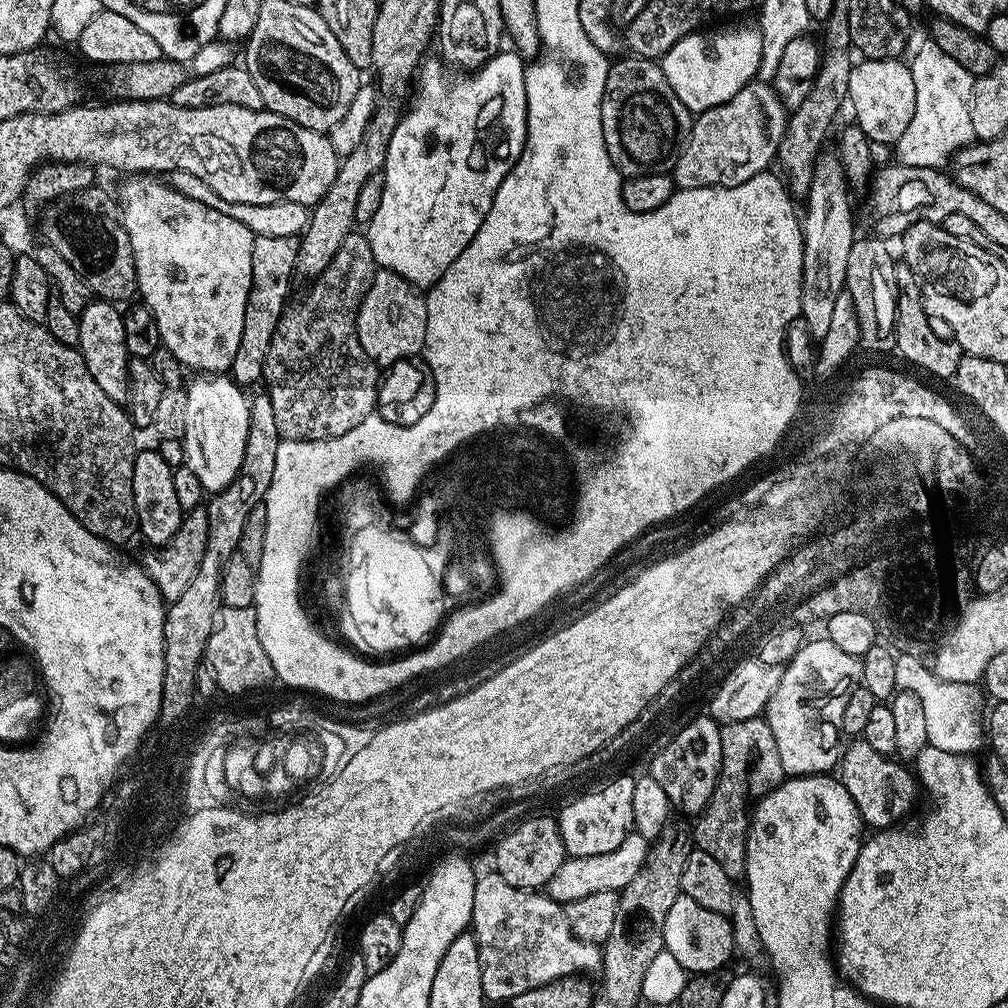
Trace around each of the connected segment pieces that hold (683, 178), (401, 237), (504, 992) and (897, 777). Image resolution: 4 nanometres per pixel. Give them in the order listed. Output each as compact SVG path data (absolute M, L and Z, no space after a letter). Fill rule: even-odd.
M753 82L730 102L722 106L714 106L710 110L699 113L692 121L692 131L688 133L688 142L676 159L676 164L670 173L675 187L681 188L729 188L738 186L742 182L750 182L760 172L767 172L776 160L776 151L782 142L782 134L788 125L789 109L780 101L780 96L768 82Z
M501 50L496 55L491 56L485 64L480 65L471 74L464 74L461 80L451 80L450 77L444 76L446 71L445 65L439 59L423 61L422 67L418 72L418 87L415 89L416 101L412 104L412 109L405 111L400 117L398 126L394 130L394 134L390 138L390 144L386 150L386 162L382 169L382 179L384 189L382 190L382 198L378 202L378 210L374 210L371 220L366 224L366 235L370 242L370 250L374 254L377 265L385 272L393 272L402 278L406 278L410 283L415 284L421 290L427 290L436 284L444 275L446 270L450 270L450 266L454 262L454 258L458 258L458 254L462 254L462 250L466 250L466 246L470 246L470 242L474 238L474 234L478 234L478 226L482 226L484 216L490 210L490 206L494 202L494 194L498 190L498 186L502 186L502 182L510 174L510 170L514 166L514 162L518 162L518 158L524 149L526 142L526 92L524 82L525 61L522 59L521 53L515 50Z
M488 870L485 876L484 873L477 875L470 932L476 938L480 955L485 1001L511 1002L518 994L526 994L526 990L541 988L556 980L576 978L579 972L592 972L595 968L597 971L601 967L601 949L595 944L580 940L571 932L564 907L557 900L551 900L543 891L510 886L510 882L506 882L506 878L494 870Z
M863 738L853 739L849 744L841 753L838 776L858 806L861 821L872 830L886 830L903 821L900 819L911 810L918 793L913 771L891 757L878 754Z

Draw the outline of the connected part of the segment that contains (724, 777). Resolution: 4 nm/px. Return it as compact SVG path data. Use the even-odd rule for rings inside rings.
M763 715L746 718L746 722L720 724L722 738L722 762L714 794L710 802L695 817L691 825L695 847L702 849L726 874L733 878L743 877L746 870L746 842L748 841L748 821L750 809L755 801L783 784L786 773L782 758L778 758L778 742L774 740L774 730L770 730Z

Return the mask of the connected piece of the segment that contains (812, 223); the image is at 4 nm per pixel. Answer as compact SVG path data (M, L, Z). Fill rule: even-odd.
M827 154L819 157L812 185L806 197L808 209L802 212L802 291L800 293L800 316L802 324L808 327L808 332L816 342L824 339L826 330L830 330L830 321L834 314L834 302L845 291L846 261L850 258L850 246L854 239L852 233L852 204L848 201L850 185L844 168L840 165L839 155Z

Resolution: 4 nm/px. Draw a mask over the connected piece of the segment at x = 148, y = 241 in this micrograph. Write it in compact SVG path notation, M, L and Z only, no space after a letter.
M136 174L120 188L118 203L120 205L120 217L126 226L126 234L130 234L130 246L134 250L134 266L136 267L136 286L139 299L145 308L154 314L154 322L158 322L158 334L161 345L168 349L177 358L185 369L197 368L200 374L224 374L231 369L234 362L234 354L238 354L238 342L242 342L242 318L246 314L246 302L248 291L252 285L252 231L242 222L222 214L218 210L210 210L202 202L194 198L186 198L186 194L178 194L163 179L152 174Z

